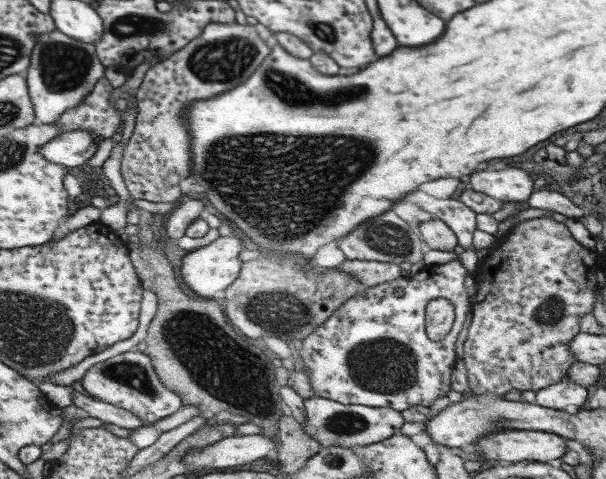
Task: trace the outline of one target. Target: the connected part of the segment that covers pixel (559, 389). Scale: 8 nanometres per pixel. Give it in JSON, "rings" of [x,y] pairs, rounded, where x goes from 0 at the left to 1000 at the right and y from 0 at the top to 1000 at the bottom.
{"rings":[[[927,789],[917,802],[881,818],[876,835],[888,848],[929,858],[934,848],[957,848],[969,833],[970,820],[964,804]]]}

